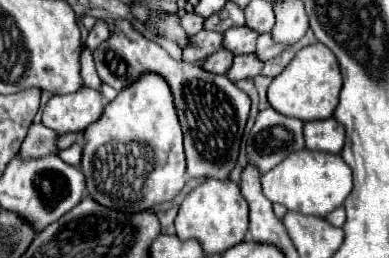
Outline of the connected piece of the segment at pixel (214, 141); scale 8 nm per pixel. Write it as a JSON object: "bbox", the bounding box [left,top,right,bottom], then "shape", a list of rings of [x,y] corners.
{"bbox":[94,20,250,180],"shape":[[[116,20],[118,32],[110,36],[94,54],[98,76],[104,84],[112,86],[116,92],[134,84],[144,72],[156,72],[168,80],[172,88],[176,114],[184,132],[184,152],[186,152],[186,172],[190,178],[216,178],[228,180],[232,168],[236,166],[242,132],[250,112],[250,98],[238,90],[226,76],[210,74],[196,64],[174,60],[156,42],[144,38],[126,20]]]}

